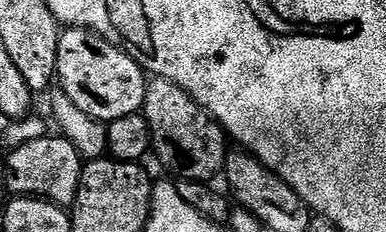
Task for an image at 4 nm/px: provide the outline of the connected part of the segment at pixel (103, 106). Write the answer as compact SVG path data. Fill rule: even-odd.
M66 27L59 38L56 83L65 96L92 120L108 122L136 116L144 109L147 74L124 48L112 44L89 28Z

